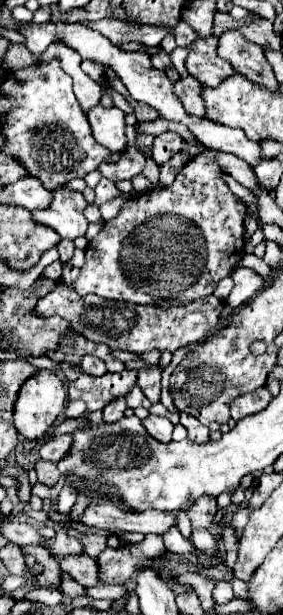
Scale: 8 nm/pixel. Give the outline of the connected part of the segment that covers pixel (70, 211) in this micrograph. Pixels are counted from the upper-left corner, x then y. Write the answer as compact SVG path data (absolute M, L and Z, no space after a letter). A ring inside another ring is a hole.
M57 188L53 190L53 202L47 210L33 212L33 220L53 228L61 238L75 240L77 236L85 236L87 232L87 218L85 218L87 200L81 192L71 188Z

